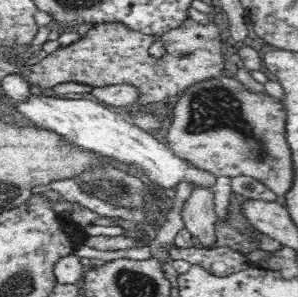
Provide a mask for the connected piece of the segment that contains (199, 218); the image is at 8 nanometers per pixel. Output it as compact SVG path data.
M195 188L192 190L191 196L183 202L183 209L181 209L181 216L184 227L187 228L194 242L201 244L205 249L214 248L212 244L215 242L215 232L217 232L217 224L219 222L214 208L215 194L210 188Z

